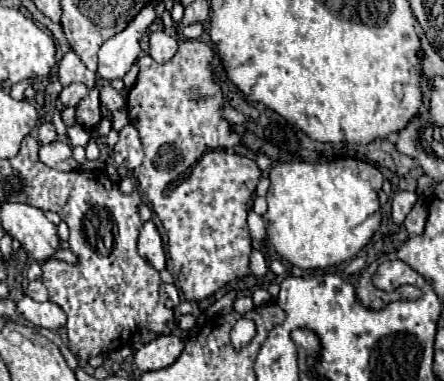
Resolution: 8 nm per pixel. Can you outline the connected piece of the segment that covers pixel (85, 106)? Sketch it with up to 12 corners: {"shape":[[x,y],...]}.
{"shape":[[95,75],[97,85],[77,105],[77,121],[89,131],[101,121],[97,87],[111,81]]}

